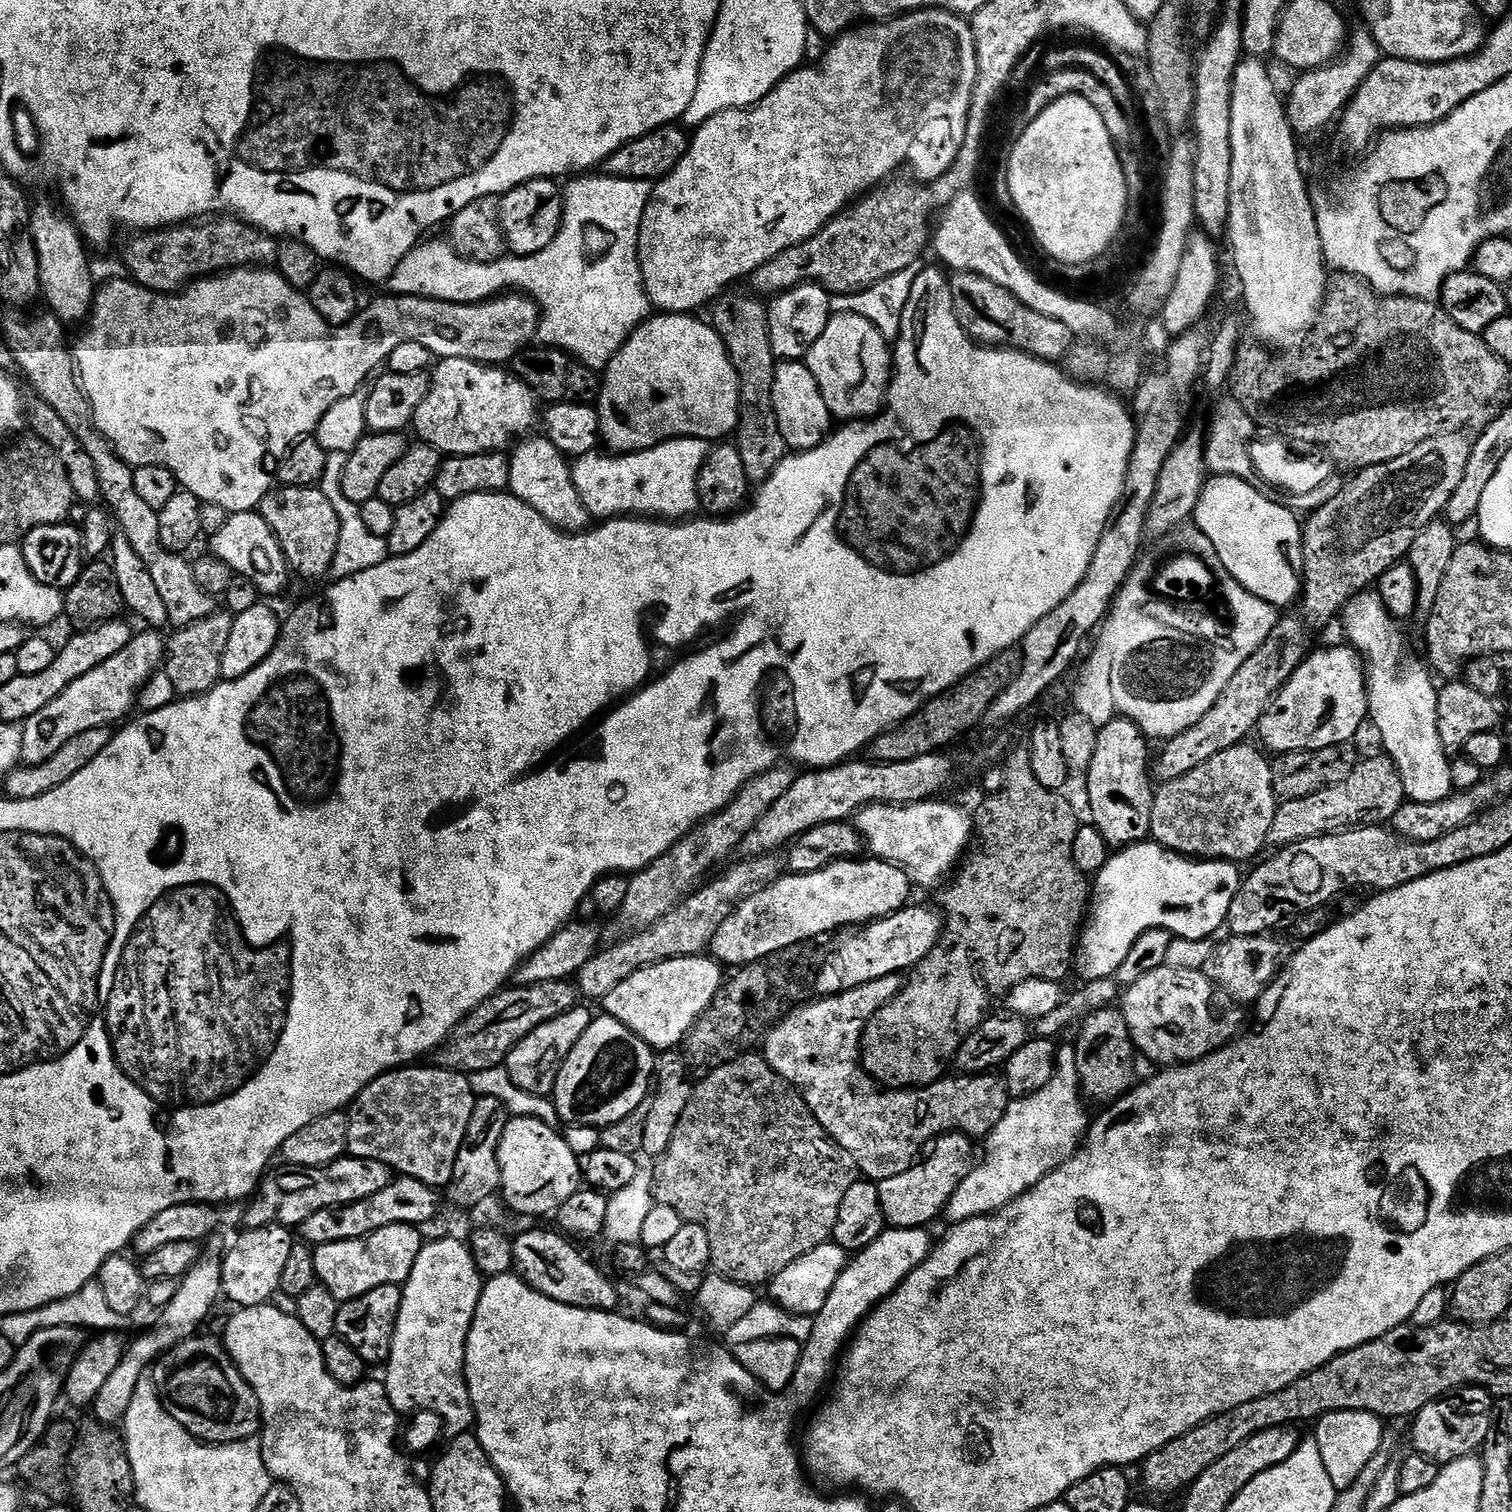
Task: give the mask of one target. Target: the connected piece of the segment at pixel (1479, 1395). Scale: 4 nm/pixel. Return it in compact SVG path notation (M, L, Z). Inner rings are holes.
M1465 1386L1426 1402L1426 1406L1422 1406L1422 1410L1411 1421L1411 1447L1441 1466L1463 1456L1479 1453L1486 1434L1489 1433L1493 1401L1494 1397L1488 1389Z

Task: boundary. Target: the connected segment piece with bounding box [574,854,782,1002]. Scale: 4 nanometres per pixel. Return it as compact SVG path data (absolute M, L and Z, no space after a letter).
M767 854L737 859L733 868L725 867L717 880L709 879L691 896L687 896L673 912L666 914L666 918L658 918L654 926L598 950L589 958L586 966L576 971L574 983L577 993L583 999L585 996L588 1000L602 1002L606 994L610 994L610 990L616 989L622 982L626 982L626 978L630 978L630 974L638 974L638 970L646 966L654 966L658 962L674 958L701 955L711 945L718 926L726 922L726 918L741 900L751 896L757 888L780 879L782 864L776 858L775 855Z

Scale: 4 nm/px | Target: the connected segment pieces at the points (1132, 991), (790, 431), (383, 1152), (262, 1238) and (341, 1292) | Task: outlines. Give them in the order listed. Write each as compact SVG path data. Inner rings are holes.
M1166 964L1127 985L1122 992L1122 1011L1137 1053L1160 1064L1156 1066L1175 1066L1201 1060L1223 1048L1233 1039L1234 1031L1230 1021L1216 1017L1212 992L1214 985L1201 969L1172 969Z
M798 360L777 363L772 401L778 430L782 430L782 438L789 449L805 452L817 448L833 431L833 414L826 406L826 398L822 398L822 390L818 390L818 382L814 382L814 374L810 374L807 363Z
M397 1066L390 1072L383 1072L377 1080L372 1080L356 1095L346 1115L350 1134L348 1135L347 1155L363 1160L377 1160L393 1173L409 1176L437 1190L451 1183L454 1164L457 1161L466 1129L477 1102L471 1079L463 1072L447 1068L416 1068L420 1066Z
M281 1224L249 1228L240 1234L233 1242L232 1249L222 1256L222 1296L225 1301L228 1299L230 1303L236 1304L232 1306L237 1309L262 1306L273 1299L272 1295L280 1292L282 1269L290 1258L294 1236Z
M410 1224L386 1226L362 1240L330 1242L321 1244L314 1251L314 1270L319 1283L325 1284L341 1302L353 1300L378 1286L387 1284L403 1285L422 1247L421 1229Z

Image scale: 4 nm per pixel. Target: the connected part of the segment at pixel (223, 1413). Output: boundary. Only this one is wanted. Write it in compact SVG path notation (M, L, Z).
M204 1335L184 1340L156 1361L154 1379L160 1401L174 1422L206 1444L251 1440L262 1428L258 1398L223 1343Z

